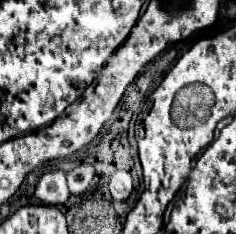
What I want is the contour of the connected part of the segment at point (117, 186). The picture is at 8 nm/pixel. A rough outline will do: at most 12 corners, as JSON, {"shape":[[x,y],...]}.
{"shape":[[117,171],[109,179],[109,193],[125,201],[133,191],[129,171]]}

